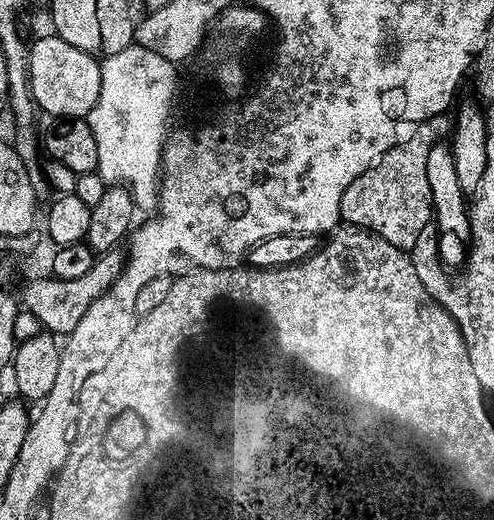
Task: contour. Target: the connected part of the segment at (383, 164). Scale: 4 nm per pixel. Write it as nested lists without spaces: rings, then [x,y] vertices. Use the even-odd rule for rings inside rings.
[[[445,117],[428,120],[428,125],[417,129],[404,144],[384,152],[374,165],[368,167],[348,188],[340,200],[342,222],[347,227],[368,230],[371,234],[388,240],[401,250],[410,251],[416,244],[420,232],[431,225],[432,207],[428,188],[428,152],[448,130]]]

